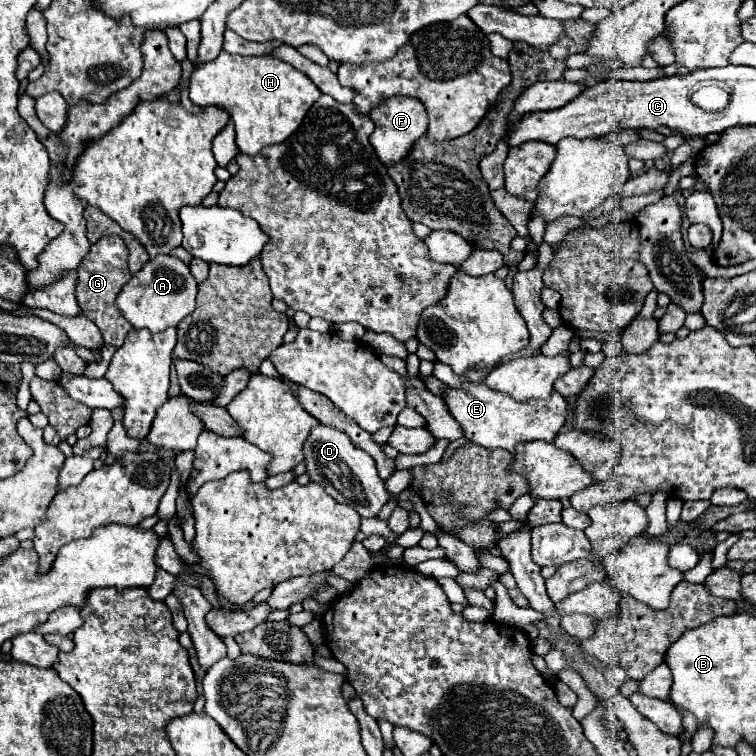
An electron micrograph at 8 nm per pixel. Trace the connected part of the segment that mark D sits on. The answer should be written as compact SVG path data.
M317 424L315 428L311 428L311 434L303 444L303 454L311 482L323 486L329 496L333 496L341 504L355 508L361 516L377 516L381 506L389 500L383 480L377 476L375 460L361 448L357 448L339 428L327 424Z

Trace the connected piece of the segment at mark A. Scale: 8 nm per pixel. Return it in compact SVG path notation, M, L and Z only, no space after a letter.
M159 254L149 260L137 274L133 274L133 278L123 286L117 296L117 308L135 330L147 328L155 334L169 326L177 326L187 314L191 314L195 308L195 294L197 282L193 280L189 266L175 256Z

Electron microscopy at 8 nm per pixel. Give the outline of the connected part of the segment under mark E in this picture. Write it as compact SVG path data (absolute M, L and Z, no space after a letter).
M465 382L459 388L447 386L443 400L449 408L449 414L463 428L463 434L467 440L489 450L505 448L511 454L515 452L515 444L519 442L531 442L531 440L553 442L559 428L565 424L565 416L567 416L567 402L557 392L553 392L551 398L541 400L541 406L539 406L535 400L527 400L527 402L511 400L509 394L491 390L483 382L481 384Z

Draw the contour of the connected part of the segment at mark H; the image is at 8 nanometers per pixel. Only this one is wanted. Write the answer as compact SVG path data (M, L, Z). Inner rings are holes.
M221 52L213 62L201 64L191 74L189 98L193 104L223 108L235 122L239 152L255 156L261 148L281 144L303 122L307 110L321 96L321 90L293 66L271 56L237 56Z

